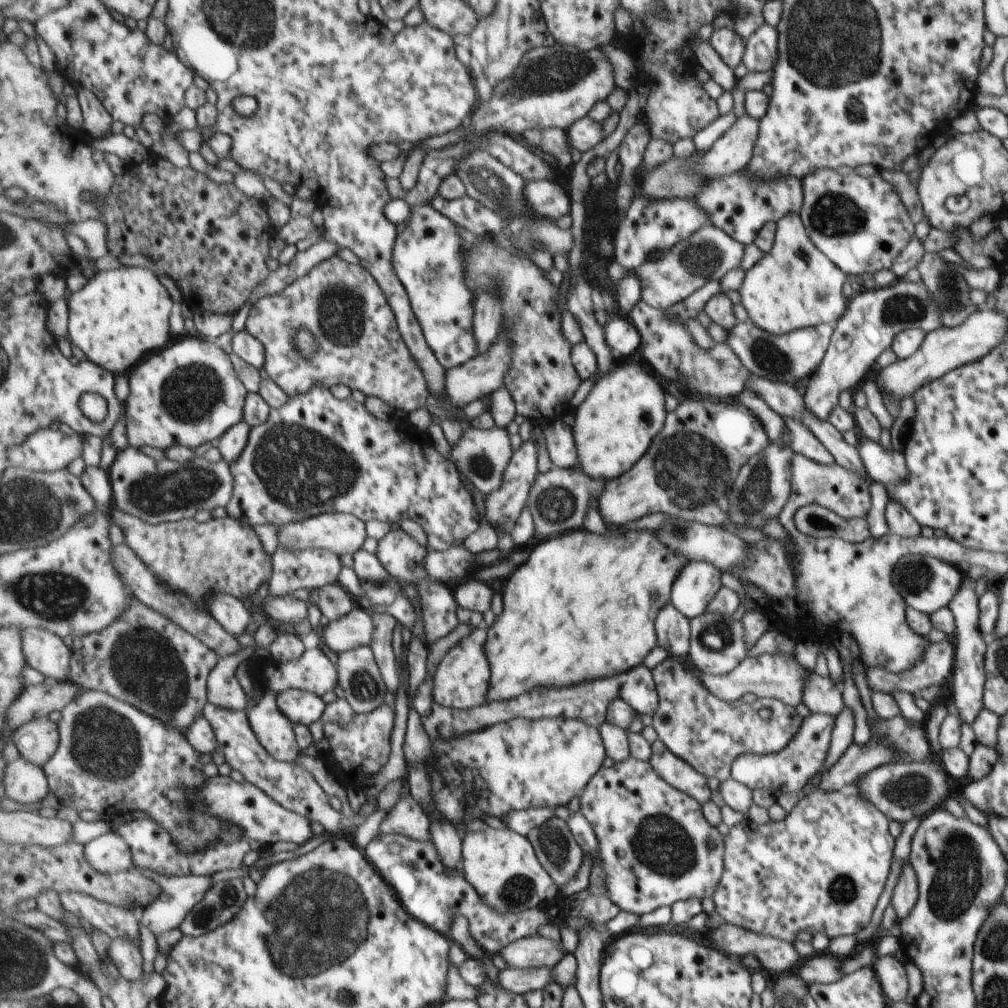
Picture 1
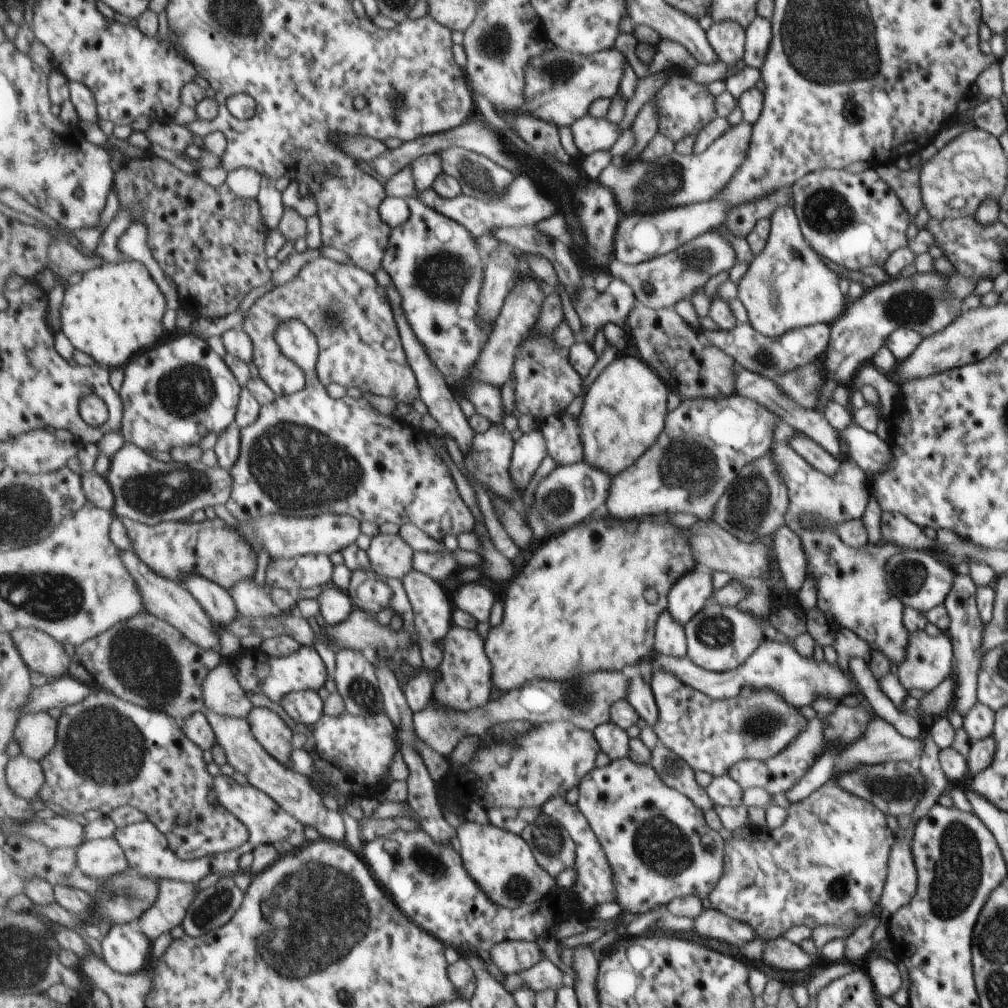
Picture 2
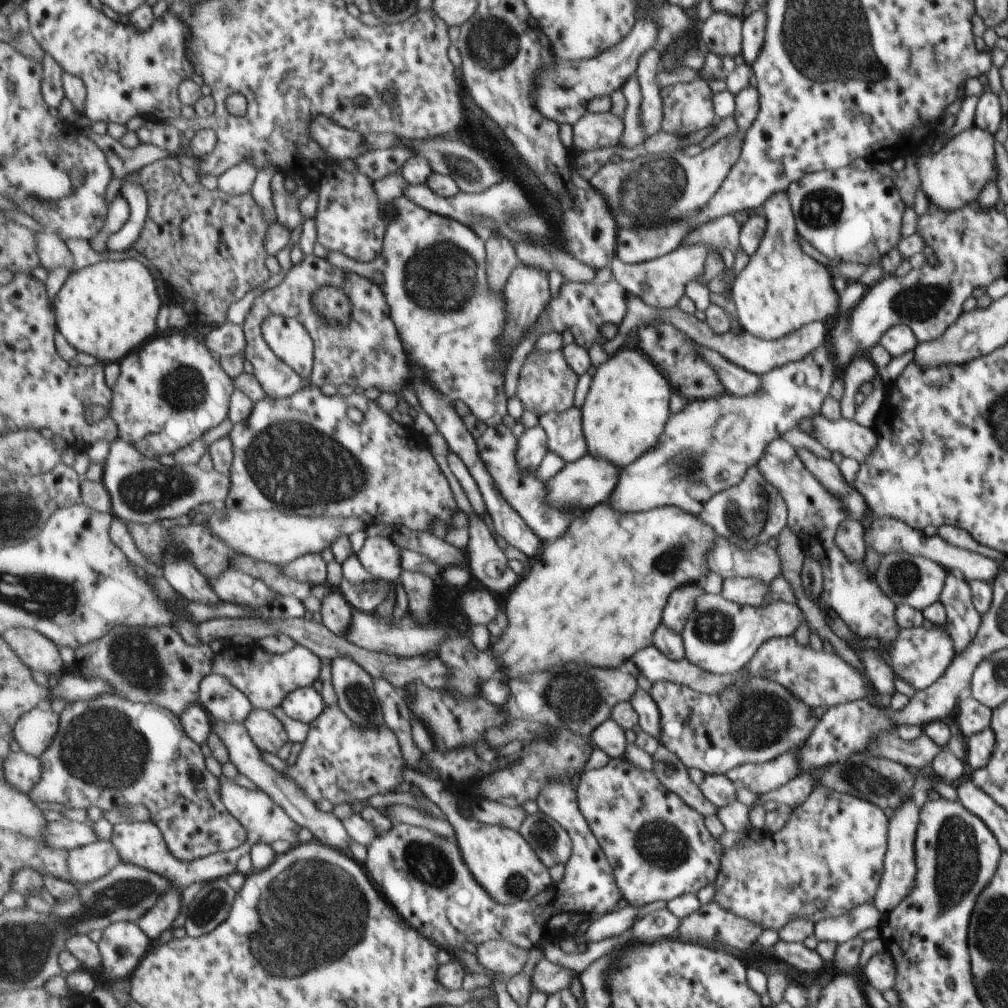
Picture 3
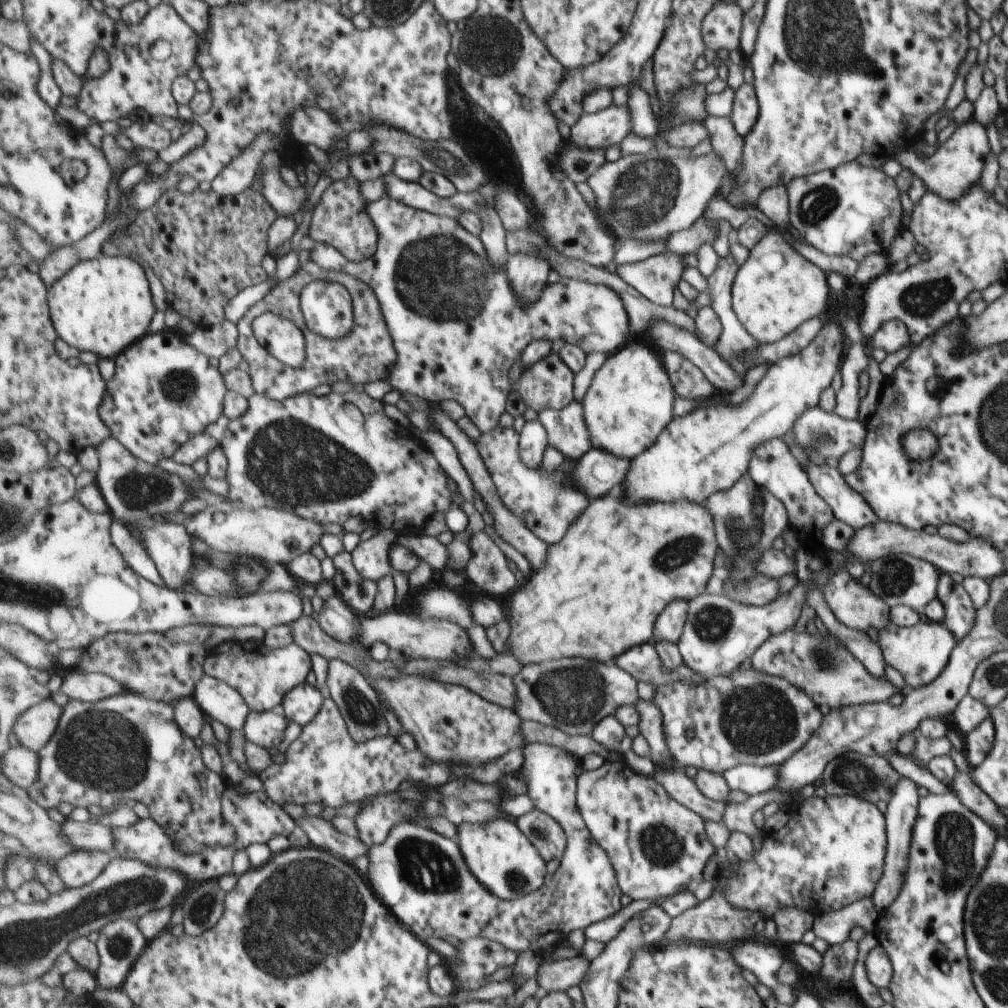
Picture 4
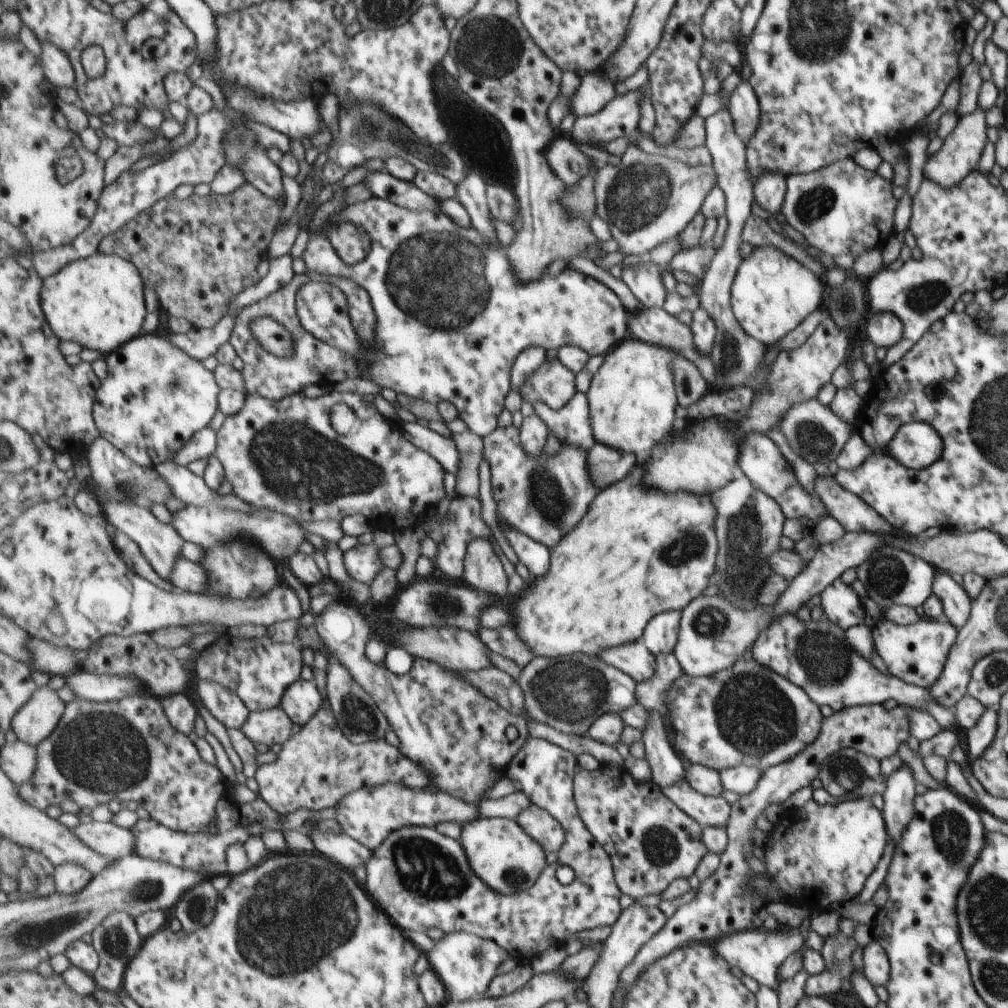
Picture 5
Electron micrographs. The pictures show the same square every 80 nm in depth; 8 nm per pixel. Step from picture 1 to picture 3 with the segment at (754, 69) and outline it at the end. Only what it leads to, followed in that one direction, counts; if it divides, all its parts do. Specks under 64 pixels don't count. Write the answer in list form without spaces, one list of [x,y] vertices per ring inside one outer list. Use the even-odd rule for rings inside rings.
[[[755,10],[742,19],[740,54],[744,64],[749,66],[761,50],[765,18],[764,10]]]

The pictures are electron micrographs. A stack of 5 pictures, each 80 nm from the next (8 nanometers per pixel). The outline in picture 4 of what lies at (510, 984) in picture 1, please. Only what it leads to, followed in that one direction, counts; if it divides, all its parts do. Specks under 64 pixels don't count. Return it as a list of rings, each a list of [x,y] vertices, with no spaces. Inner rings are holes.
[[[577,955],[562,961],[541,963],[535,975],[540,993],[552,993],[569,990],[571,986],[579,986],[591,962]]]

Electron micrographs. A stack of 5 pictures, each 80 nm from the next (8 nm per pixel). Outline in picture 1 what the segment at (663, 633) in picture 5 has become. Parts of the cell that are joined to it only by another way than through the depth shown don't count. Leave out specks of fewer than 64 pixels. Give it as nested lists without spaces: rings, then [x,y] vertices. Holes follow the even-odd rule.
[[[686,561],[671,586],[671,603],[688,619],[700,615],[721,588],[721,570],[711,563]]]

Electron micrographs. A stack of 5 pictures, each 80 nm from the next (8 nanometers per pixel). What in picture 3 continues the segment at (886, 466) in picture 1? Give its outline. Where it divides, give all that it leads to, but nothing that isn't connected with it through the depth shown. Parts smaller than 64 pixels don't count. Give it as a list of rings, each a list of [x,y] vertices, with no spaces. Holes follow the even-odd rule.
[[[823,414],[809,416],[813,430],[809,436],[821,444],[822,448],[835,452],[843,457],[851,458],[857,463],[865,461],[871,450],[877,444],[877,438],[870,428],[857,424],[857,422],[843,419],[829,420]]]

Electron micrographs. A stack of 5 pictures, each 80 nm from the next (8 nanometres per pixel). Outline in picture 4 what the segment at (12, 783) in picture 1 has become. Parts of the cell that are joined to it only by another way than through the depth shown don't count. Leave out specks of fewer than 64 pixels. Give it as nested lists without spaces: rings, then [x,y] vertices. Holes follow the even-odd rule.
[[[21,744],[12,746],[2,760],[2,767],[11,782],[28,790],[40,777],[40,755]]]

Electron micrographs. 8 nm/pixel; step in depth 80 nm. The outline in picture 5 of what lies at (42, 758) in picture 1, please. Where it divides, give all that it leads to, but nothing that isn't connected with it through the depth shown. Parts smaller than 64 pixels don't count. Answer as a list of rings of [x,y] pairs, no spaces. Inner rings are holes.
[[[41,687],[13,717],[11,736],[37,747],[53,734],[64,718],[67,703],[59,692]]]

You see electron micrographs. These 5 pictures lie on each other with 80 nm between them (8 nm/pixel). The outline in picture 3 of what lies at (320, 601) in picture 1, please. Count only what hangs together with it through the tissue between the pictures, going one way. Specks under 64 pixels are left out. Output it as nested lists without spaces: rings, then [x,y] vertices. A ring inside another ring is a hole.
[[[336,588],[322,601],[322,623],[333,634],[345,636],[352,627],[355,609]]]

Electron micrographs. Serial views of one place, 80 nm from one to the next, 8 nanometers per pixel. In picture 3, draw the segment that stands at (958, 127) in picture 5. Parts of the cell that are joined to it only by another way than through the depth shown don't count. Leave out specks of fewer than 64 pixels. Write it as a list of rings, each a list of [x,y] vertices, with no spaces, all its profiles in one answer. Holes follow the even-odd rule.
[[[972,125],[950,138],[939,152],[918,154],[915,168],[919,176],[920,190],[928,202],[941,210],[957,210],[973,202],[984,191],[989,180],[996,180],[997,168],[993,160],[993,136],[984,129]]]

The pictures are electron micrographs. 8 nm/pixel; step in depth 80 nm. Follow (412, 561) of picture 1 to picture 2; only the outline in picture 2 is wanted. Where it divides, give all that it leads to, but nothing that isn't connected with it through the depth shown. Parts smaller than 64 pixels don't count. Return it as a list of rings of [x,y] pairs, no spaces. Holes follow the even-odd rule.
[[[398,533],[379,534],[367,550],[375,573],[402,581],[414,568],[416,550]]]

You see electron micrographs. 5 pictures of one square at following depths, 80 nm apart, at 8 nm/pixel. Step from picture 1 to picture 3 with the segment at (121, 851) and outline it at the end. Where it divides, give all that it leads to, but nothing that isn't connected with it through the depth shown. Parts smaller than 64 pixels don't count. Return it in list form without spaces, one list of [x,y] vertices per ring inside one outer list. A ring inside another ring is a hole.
[[[97,840],[95,844],[69,851],[69,870],[73,883],[87,885],[103,878],[121,864],[117,848],[109,840]]]

